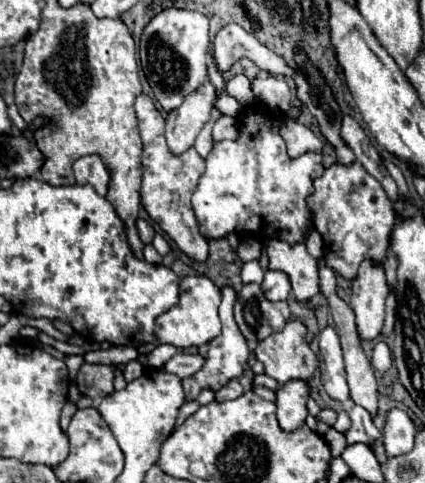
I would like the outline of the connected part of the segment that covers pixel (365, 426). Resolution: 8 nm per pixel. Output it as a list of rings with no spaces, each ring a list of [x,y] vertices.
[[[355,406],[355,410],[351,412],[351,418],[353,418],[353,426],[351,426],[351,430],[345,434],[347,444],[357,444],[357,442],[367,444],[367,446],[375,452],[377,462],[383,464],[383,462],[387,460],[385,448],[383,448],[383,436],[377,434],[377,428],[375,428],[375,424],[371,422],[369,414],[367,414],[363,408]]]

